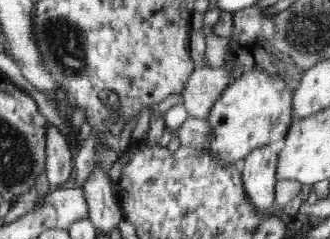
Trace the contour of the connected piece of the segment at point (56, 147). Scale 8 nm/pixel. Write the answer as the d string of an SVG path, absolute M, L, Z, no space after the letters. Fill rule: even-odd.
M48 123L47 139L47 180L51 186L60 186L71 177L73 153L67 138L54 124Z

